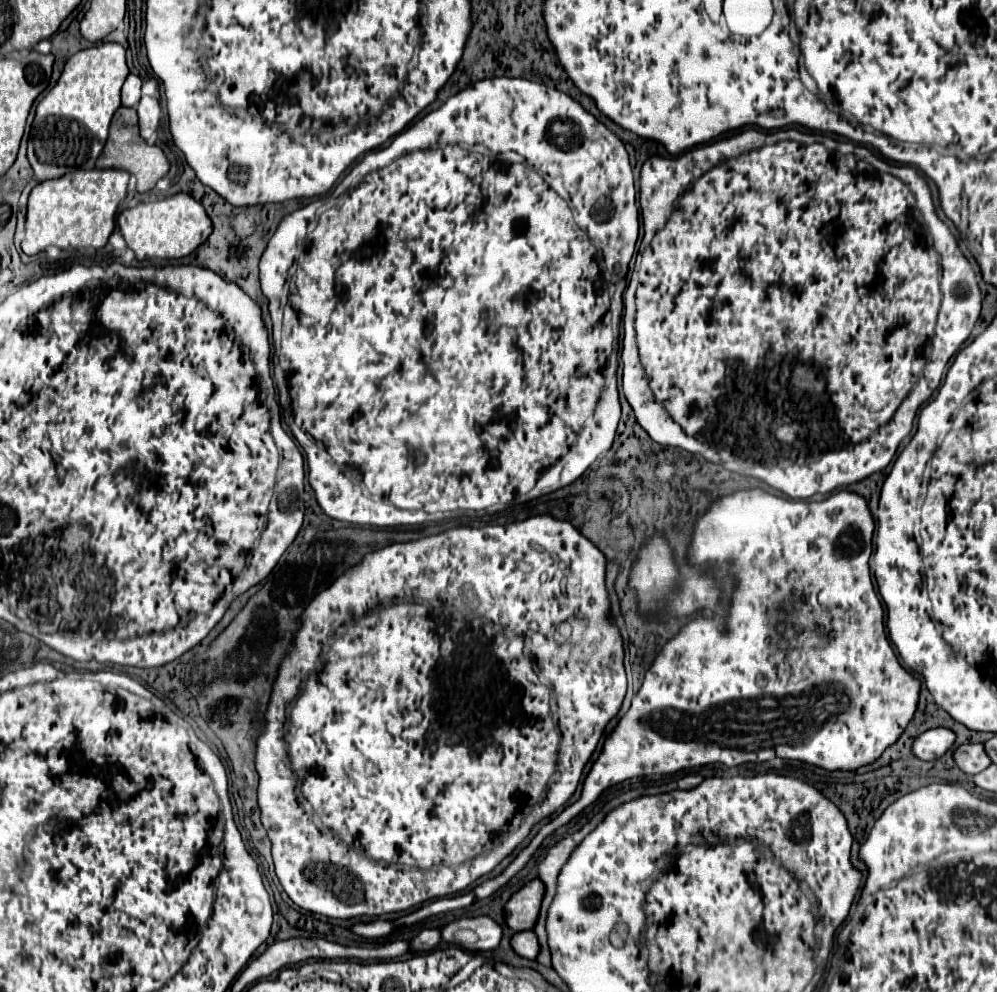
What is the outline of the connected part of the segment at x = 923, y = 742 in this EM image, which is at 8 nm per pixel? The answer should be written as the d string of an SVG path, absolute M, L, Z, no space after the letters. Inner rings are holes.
M933 728L923 732L913 742L913 754L921 760L937 760L941 758L955 742L955 732L949 728Z

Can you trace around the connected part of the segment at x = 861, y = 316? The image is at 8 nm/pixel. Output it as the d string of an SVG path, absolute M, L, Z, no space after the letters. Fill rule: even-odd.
M785 128L785 130L773 130L773 132L745 130L733 138L695 146L681 156L673 156L673 158L653 156L643 164L639 184L641 184L639 204L641 204L641 216L643 216L643 228L645 228L643 244L645 246L649 244L649 246L643 250L641 262L636 261L635 270L631 274L629 285L623 294L623 352L621 352L623 384L621 386L623 386L627 402L631 404L633 412L635 412L637 422L645 428L645 432L655 442L659 442L663 446L675 446L675 448L683 448L687 452L689 452L691 438L701 442L703 444L701 454L707 456L707 460L721 464L725 468L725 472L731 472L733 482L731 484L723 482L721 486L737 487L737 489L741 486L743 489L747 486L743 484L753 484L753 488L758 487L766 491L769 490L770 486L772 493L778 491L780 495L788 498L799 498L799 500L805 500L817 492L829 494L837 488L859 482L859 480L871 476L873 472L883 470L893 460L899 444L909 436L919 406L923 402L927 402L931 398L931 394L935 392L935 388L939 386L941 376L943 376L951 356L971 336L971 330L973 330L975 322L979 320L979 312L981 312L981 292L979 292L977 270L961 254L951 230L939 220L925 178L911 166L897 166L897 164L885 162L883 158L875 156L865 146L861 152L859 144L835 142L833 138L823 136L823 134L803 134L795 128ZM921 216L923 216L923 222L927 226L927 232L933 238L933 246L929 246L929 240L925 238ZM931 338L933 338L933 350L931 350L931 356L925 364L925 346ZM813 420L823 420L823 424L839 426L839 430L843 434L847 434L849 440L855 444L845 444L843 436L835 434L837 430L833 430L833 426L827 426L825 434L815 434L811 440L805 440L807 434L813 434L813 424L815 424Z

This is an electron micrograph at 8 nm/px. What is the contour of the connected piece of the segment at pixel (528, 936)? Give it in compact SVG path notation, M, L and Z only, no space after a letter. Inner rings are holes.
M533 930L513 934L511 946L513 946L513 950L515 950L519 956L529 958L529 960L535 960L535 958L539 956L539 950L541 950L539 940L537 940L537 934L535 934Z

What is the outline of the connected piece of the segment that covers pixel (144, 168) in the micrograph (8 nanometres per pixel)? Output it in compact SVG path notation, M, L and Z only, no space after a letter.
M121 106L115 112L113 120L111 120L109 138L105 142L105 148L103 148L101 156L96 161L96 167L98 169L115 168L127 170L129 174L133 174L137 178L137 192L149 192L149 190L155 188L157 180L163 178L169 172L169 160L167 160L167 156L163 154L163 150L159 146L151 146L139 136L137 110Z

